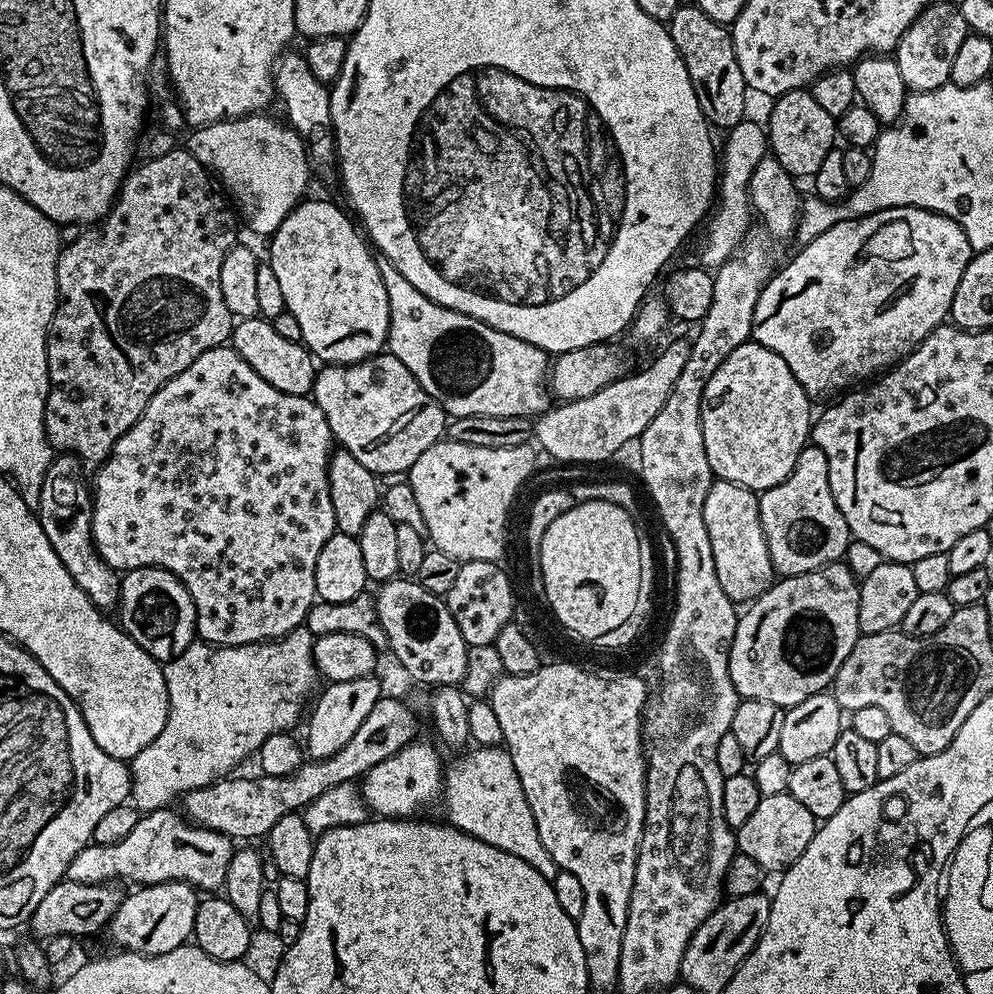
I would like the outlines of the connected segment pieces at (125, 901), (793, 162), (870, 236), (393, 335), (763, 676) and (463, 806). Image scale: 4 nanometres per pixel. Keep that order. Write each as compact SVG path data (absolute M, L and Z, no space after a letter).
M177 880L162 882L161 884L150 884L137 887L134 893L128 893L121 899L118 910L109 921L108 932L116 942L122 942L121 947L125 951L140 952L146 956L157 956L173 952L176 948L189 943L193 939L194 918L200 905L197 889L189 884L183 884Z
M795 88L771 101L772 113L766 119L766 144L771 155L794 178L815 176L822 158L838 140L838 120L828 114L812 97L811 91Z
M887 208L878 210L869 216L857 216L855 220L843 220L830 226L830 230L826 230L826 234L818 234L818 238L814 238L799 250L801 252L788 265L785 263L765 284L762 294L758 298L758 306L754 306L752 340L774 350L774 354L778 354L778 358L782 358L782 362L786 362L786 366L790 366L790 374L794 374L794 378L798 378L802 390L813 402L824 399L827 401L829 398L859 385L861 381L871 381L877 374L899 364L935 328L945 323L952 310L954 290L958 290L958 282L962 282L962 274L974 255L970 242L966 238L966 234L962 234L962 226L958 226L958 222L925 208Z
M380 258L376 265L386 286L390 306L387 351L438 402L449 417L522 416L535 418L550 407L550 389L546 383L550 356L514 334L494 330L478 318L450 310L414 290L390 261Z
M843 562L824 564L812 572L786 576L769 584L758 599L747 605L748 613L736 621L736 633L728 651L730 682L734 682L736 693L745 700L774 702L787 710L825 691L862 635L858 626L859 597L858 577Z
M500 746L473 749L461 760L447 765L444 773L442 805L448 811L447 823L498 850L506 850L506 854L514 854L514 858L522 858L522 862L534 866L538 874L549 878L555 876L556 863L546 846L542 846L542 838L538 838L538 826L530 802L526 802L522 782L518 782L518 770L514 770L512 756Z

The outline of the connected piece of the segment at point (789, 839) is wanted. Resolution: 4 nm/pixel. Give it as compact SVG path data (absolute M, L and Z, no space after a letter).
M788 791L761 796L754 814L750 814L749 820L735 829L736 846L739 855L754 858L758 866L766 870L783 870L803 854L806 846L810 846L810 838L814 838L817 827L816 816L810 814L810 810L806 810L806 806L802 806L802 802L798 802L798 798L794 798Z

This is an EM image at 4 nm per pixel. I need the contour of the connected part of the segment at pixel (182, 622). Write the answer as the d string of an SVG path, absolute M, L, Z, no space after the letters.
M132 568L120 581L119 627L155 660L175 660L196 636L196 611L186 586L165 568Z

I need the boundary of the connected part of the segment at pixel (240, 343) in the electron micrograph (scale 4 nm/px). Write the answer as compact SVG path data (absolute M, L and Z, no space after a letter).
M237 319L232 325L230 346L242 358L246 358L246 362L250 362L250 366L254 366L254 370L258 370L258 374L262 374L262 378L274 386L274 390L295 396L308 396L311 393L318 371L317 361L303 343L289 342L287 338L282 338L282 334L274 330L271 320Z

